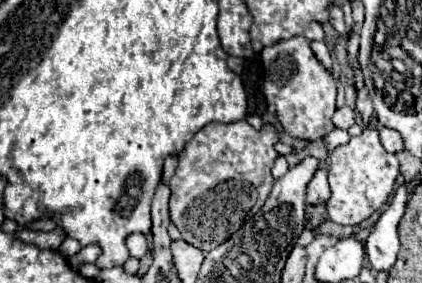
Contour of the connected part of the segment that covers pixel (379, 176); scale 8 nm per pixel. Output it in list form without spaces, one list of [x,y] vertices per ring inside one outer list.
[[[353,28],[347,34],[347,54],[349,54],[349,66],[353,70],[353,82],[355,82],[355,110],[363,120],[363,132],[355,138],[351,138],[347,144],[333,150],[329,158],[329,186],[331,186],[331,198],[327,200],[327,212],[329,220],[337,224],[361,224],[367,220],[379,206],[387,200],[387,196],[393,190],[395,178],[399,174],[399,160],[395,154],[389,154],[381,142],[379,142],[379,130],[371,126],[373,116],[373,104],[369,102],[363,74],[359,70],[357,54],[359,52],[359,32]]]

